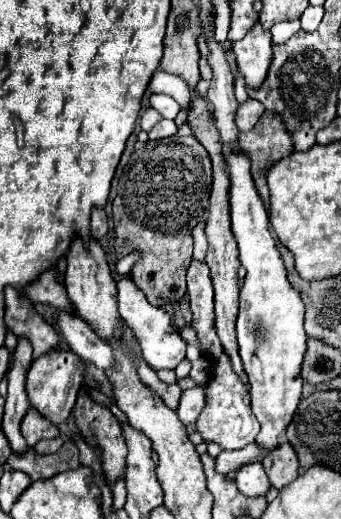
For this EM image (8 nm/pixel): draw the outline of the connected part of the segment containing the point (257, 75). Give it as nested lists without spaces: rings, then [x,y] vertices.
[[[255,24],[247,36],[233,44],[237,56],[237,68],[245,78],[247,88],[259,88],[267,76],[267,70],[273,60],[273,40],[261,24]]]

